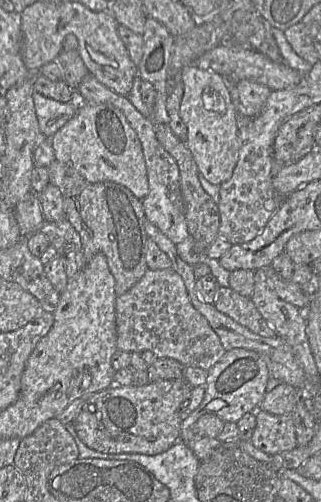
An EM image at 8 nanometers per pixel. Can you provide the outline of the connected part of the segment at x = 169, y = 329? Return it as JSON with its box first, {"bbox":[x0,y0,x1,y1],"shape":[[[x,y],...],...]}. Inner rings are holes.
{"bbox":[115,268,226,370],"shape":[[[172,268],[148,269],[145,275],[125,294],[115,301],[117,347],[135,353],[151,351],[158,358],[175,359],[186,367],[210,370],[226,353],[219,336],[208,321],[192,305],[181,276]]]}

